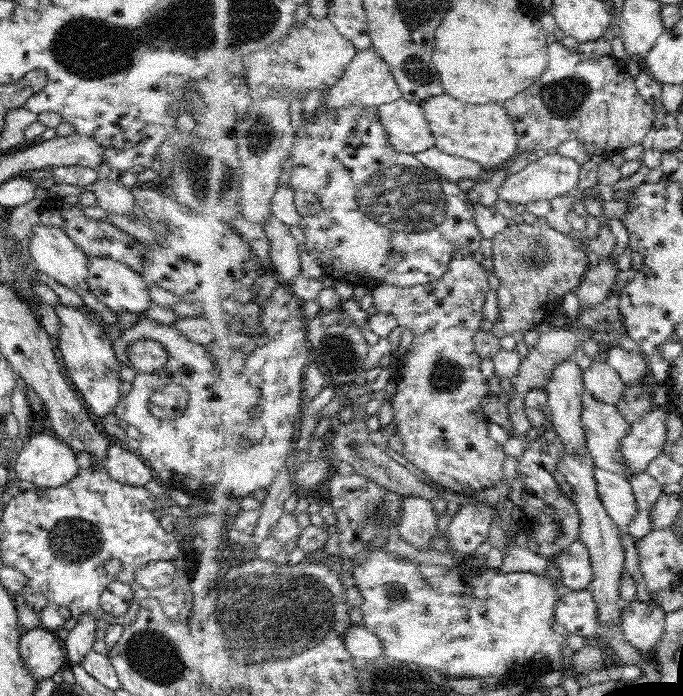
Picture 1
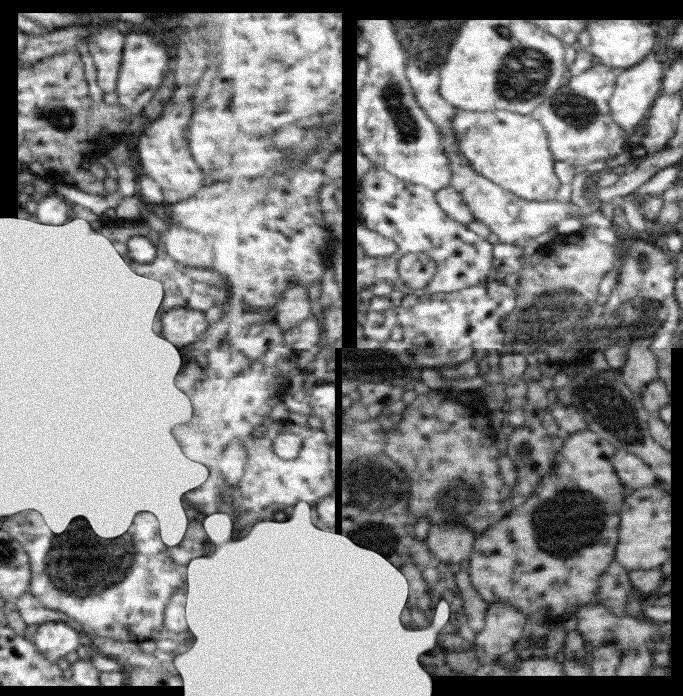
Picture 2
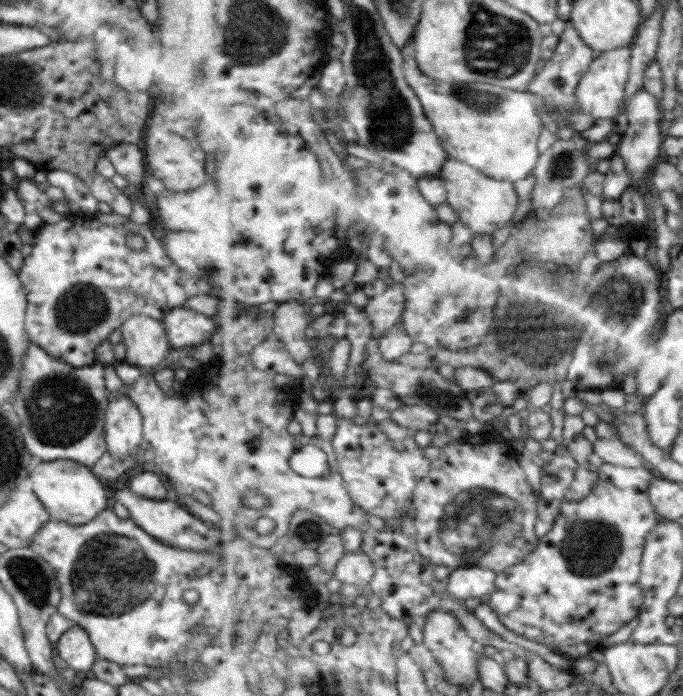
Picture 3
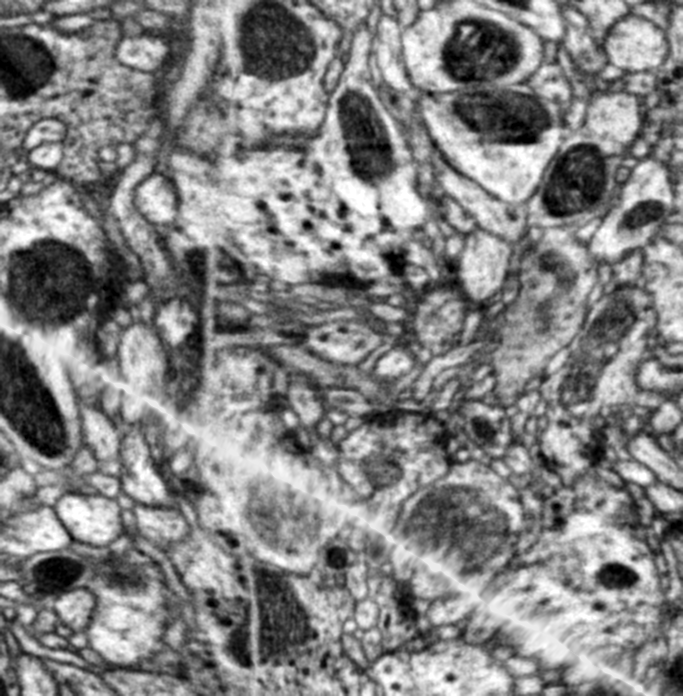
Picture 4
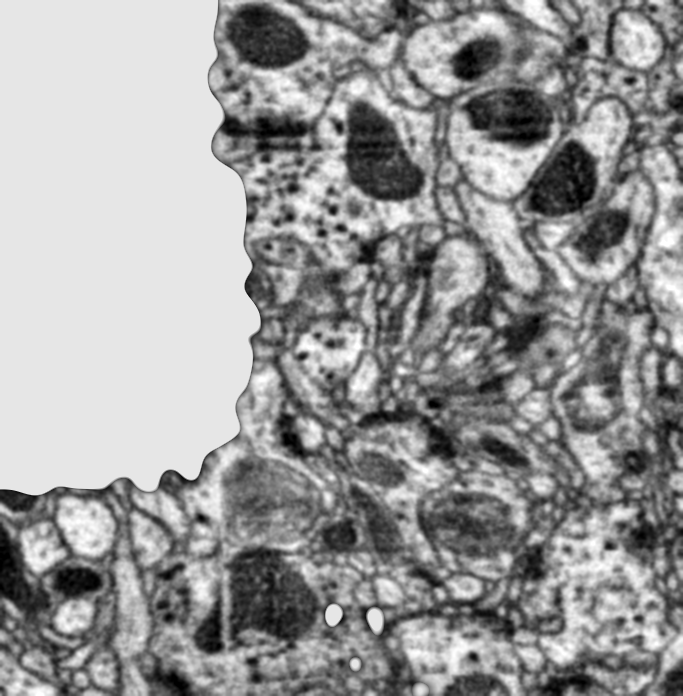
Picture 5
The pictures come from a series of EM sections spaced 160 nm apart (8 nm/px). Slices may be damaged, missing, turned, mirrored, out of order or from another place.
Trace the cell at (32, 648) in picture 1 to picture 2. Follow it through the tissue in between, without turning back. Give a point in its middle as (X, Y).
(54, 639)

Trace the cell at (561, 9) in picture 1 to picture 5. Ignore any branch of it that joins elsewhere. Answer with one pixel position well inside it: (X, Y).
(636, 42)

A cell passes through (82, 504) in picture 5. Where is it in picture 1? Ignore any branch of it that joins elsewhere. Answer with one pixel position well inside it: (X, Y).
(45, 462)

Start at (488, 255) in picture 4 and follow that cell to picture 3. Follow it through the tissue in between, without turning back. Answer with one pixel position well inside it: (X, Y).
(485, 205)

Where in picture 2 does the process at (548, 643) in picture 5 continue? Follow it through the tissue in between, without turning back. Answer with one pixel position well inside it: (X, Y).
(548, 558)

